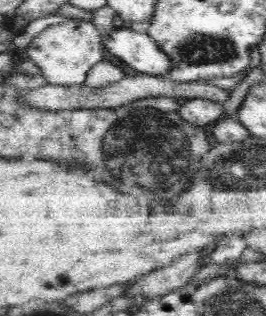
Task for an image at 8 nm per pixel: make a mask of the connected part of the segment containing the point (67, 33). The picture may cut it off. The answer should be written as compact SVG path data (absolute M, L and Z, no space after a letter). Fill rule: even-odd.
M67 18L64 23L49 26L41 34L37 34L33 42L27 46L27 54L41 69L40 74L48 84L78 86L85 83L93 66L106 58L102 36L103 31L94 25L93 20Z

